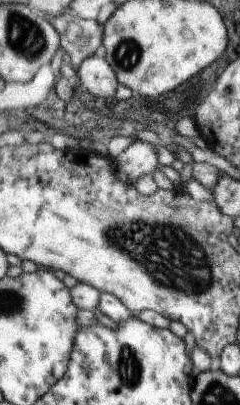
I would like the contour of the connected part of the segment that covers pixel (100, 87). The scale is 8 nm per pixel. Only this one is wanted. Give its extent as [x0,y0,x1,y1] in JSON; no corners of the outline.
[77,55,118,99]

